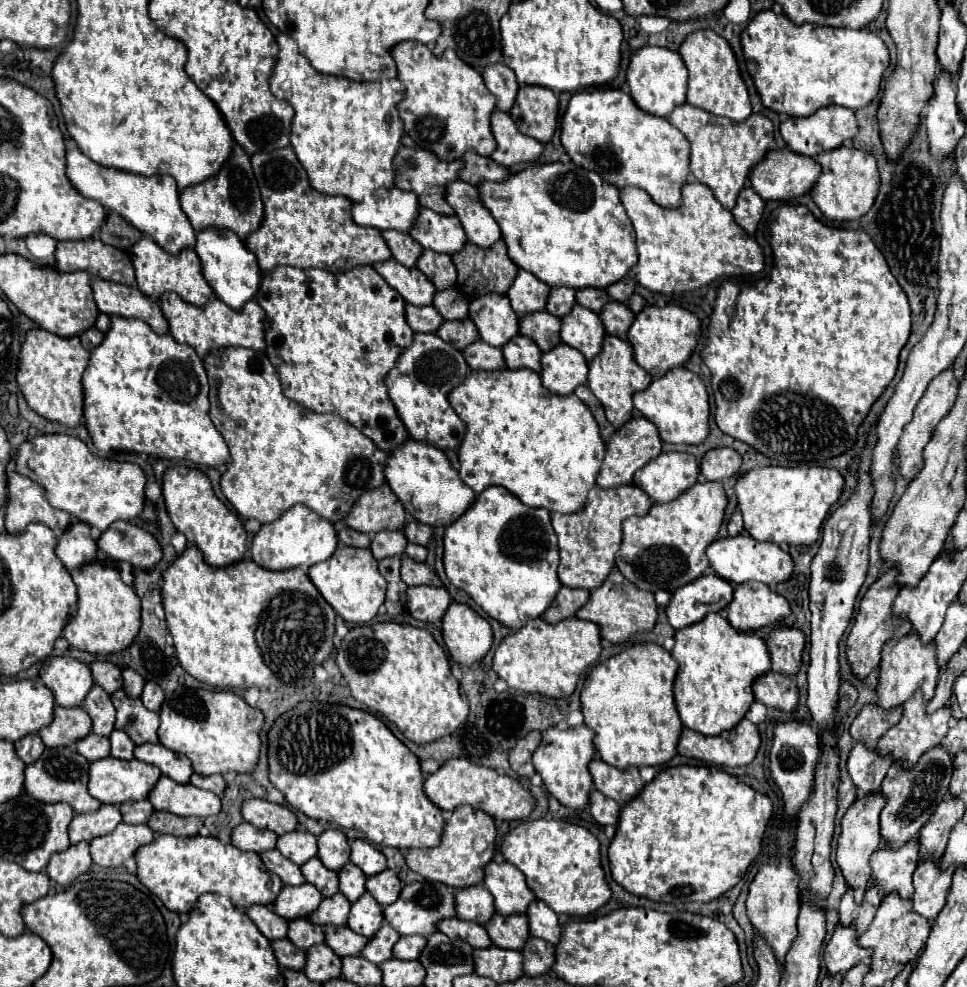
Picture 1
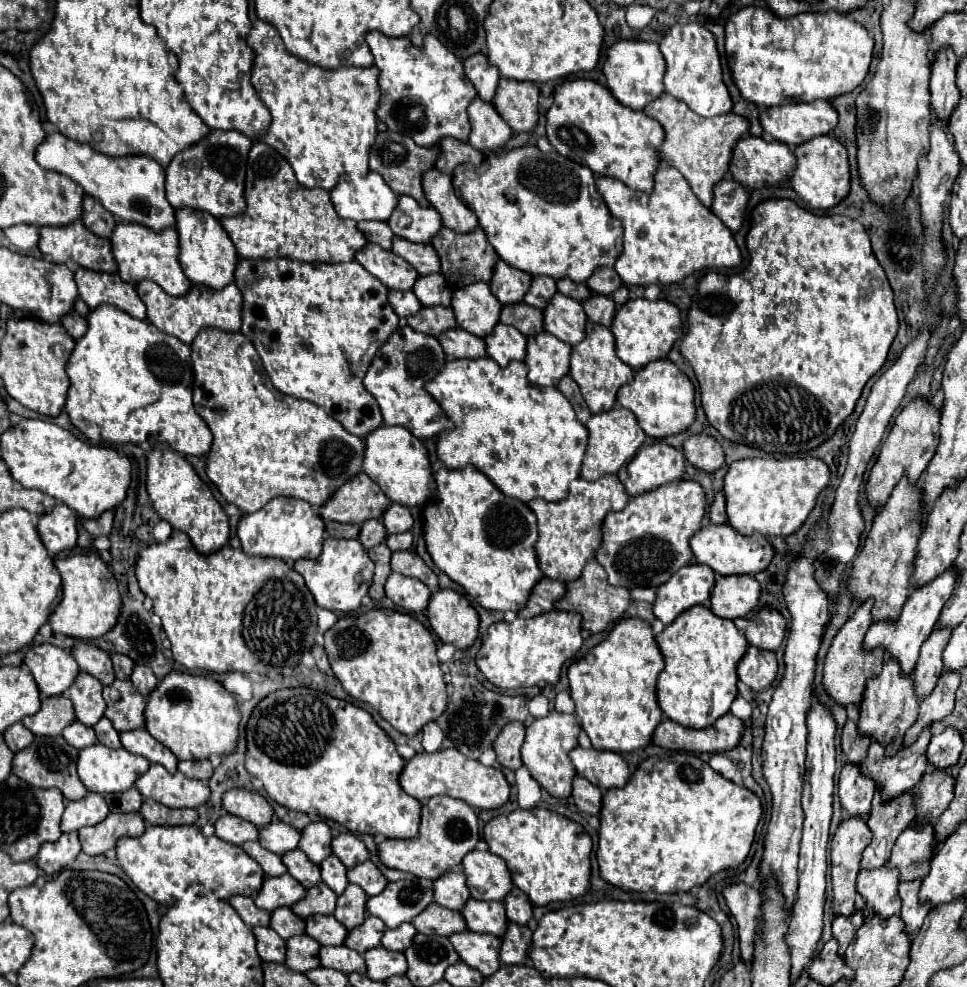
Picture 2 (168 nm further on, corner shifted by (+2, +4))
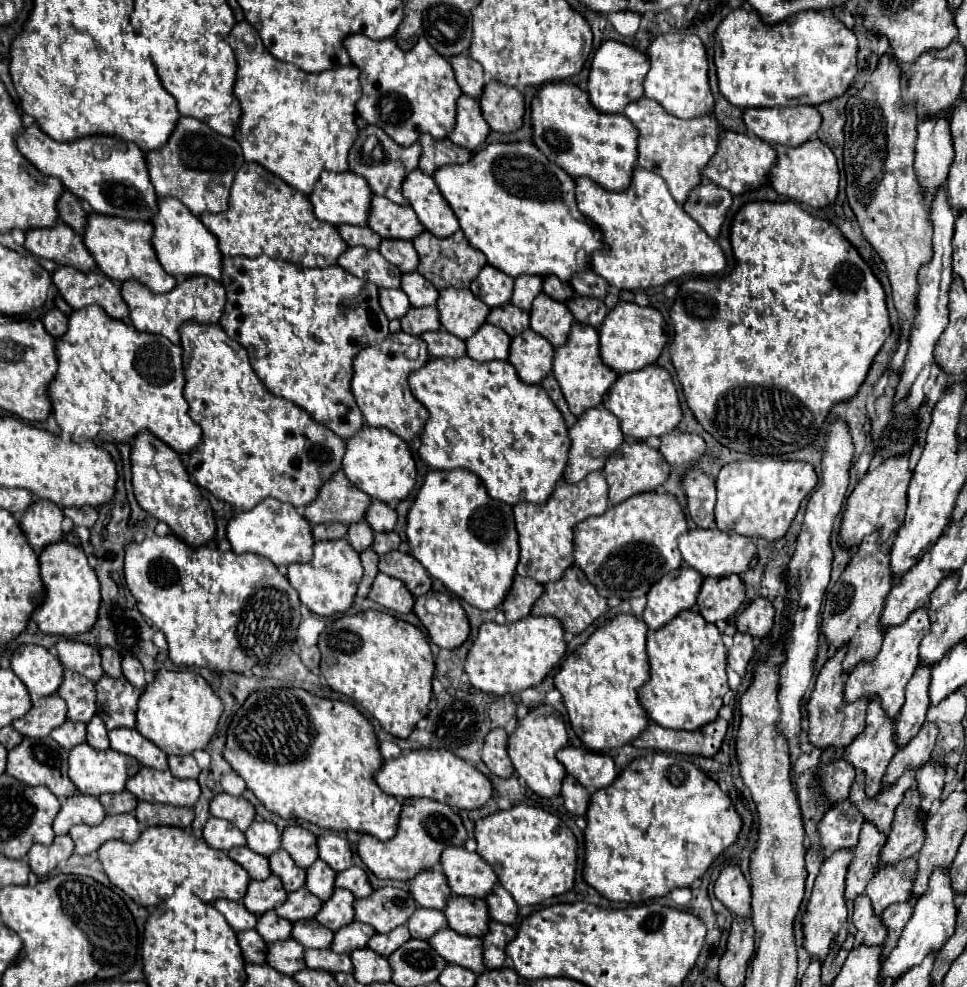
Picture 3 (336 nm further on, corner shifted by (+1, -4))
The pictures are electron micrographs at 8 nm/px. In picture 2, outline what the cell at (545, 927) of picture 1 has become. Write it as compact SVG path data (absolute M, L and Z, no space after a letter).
M511 888L511 892L505 896L505 912L511 922L525 926L531 920L531 902L521 890Z

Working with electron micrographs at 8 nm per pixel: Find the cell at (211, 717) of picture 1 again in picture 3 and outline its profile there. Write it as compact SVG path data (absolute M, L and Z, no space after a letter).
M160 670L152 684L146 686L138 700L136 730L162 748L166 756L186 756L196 750L204 750L216 730L224 712L222 700L212 686L196 672L168 672Z

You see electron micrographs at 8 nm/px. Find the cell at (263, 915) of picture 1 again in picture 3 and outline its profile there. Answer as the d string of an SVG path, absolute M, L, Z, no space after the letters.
M216 900L214 908L218 908L220 914L224 914L226 922L236 930L236 932L244 932L244 930L252 930L258 924L258 916L250 914L246 910L246 906L242 906L242 902L234 902L234 900Z

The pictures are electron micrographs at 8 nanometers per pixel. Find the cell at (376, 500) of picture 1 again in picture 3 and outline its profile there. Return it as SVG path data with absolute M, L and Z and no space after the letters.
M338 472L320 488L318 498L306 506L304 516L312 526L326 522L342 522L350 526L364 520L370 502L372 498L368 494L362 494L346 474Z

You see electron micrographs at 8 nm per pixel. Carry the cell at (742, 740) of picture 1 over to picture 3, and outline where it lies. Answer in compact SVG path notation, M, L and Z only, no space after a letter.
M716 718L714 722L702 726L696 732L686 730L668 730L658 724L650 724L646 732L642 732L640 738L636 738L632 744L636 748L646 750L660 750L660 752L680 752L680 754L696 754L704 758L712 758L728 732L728 722L724 718Z

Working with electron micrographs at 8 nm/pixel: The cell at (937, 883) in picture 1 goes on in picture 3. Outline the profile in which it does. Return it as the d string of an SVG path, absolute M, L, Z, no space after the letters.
M896 902L894 906L888 906L882 912L882 920L888 926L888 938L884 942L882 958L886 958L894 950L894 946L898 944L898 938L902 934L902 928L910 920L910 914L912 914L912 904L910 902Z

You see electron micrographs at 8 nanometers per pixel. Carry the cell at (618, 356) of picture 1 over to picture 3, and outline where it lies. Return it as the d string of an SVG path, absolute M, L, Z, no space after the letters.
M574 322L566 346L556 348L554 376L560 382L564 398L574 416L584 414L588 408L600 406L606 390L610 390L610 384L618 380L618 374L610 370L610 366L606 366L598 354L598 330L580 322Z

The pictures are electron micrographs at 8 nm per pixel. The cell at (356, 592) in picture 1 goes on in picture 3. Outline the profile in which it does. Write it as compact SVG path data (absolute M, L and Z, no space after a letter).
M326 540L314 544L314 556L306 564L288 566L288 580L292 588L298 592L300 602L318 616L336 616L344 614L352 604L358 590L358 582L362 582L362 564L356 550L350 550L350 542L342 540Z

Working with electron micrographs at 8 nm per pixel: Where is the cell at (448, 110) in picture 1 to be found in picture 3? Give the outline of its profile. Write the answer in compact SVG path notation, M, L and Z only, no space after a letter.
M352 34L350 38L344 40L344 46L348 48L348 54L350 54L354 66L356 66L358 70L362 70L362 72L360 72L360 74L362 74L362 78L360 78L360 82L362 82L362 98L358 100L358 108L356 108L356 110L358 110L358 114L360 114L368 124L382 128L382 130L384 130L394 142L398 142L400 146L412 146L412 144L416 144L418 138L420 138L420 134L430 134L430 136L436 138L436 140L444 140L444 138L450 136L450 130L454 130L454 122L456 122L456 102L458 102L458 98L462 96L462 90L460 90L460 86L458 86L458 82L456 82L456 78L454 78L454 70L450 70L450 62L448 62L446 58L442 58L442 56L426 42L426 38L420 38L418 44L416 44L410 52L404 52L404 50L394 42L394 38L386 38L386 40L378 40L378 42L376 42L376 40L372 40L372 38L362 36L362 34Z

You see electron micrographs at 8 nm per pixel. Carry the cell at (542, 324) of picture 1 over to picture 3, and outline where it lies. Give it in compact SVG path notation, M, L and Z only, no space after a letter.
M506 304L500 308L492 308L486 322L500 326L504 332L508 332L514 338L522 334L522 330L530 328L530 314L524 310L518 310L514 304Z

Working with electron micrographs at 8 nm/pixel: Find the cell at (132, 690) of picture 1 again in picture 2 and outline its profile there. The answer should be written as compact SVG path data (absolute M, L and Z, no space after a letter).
M111 654L113 660L113 670L117 680L129 680L129 674L133 670L133 660L125 654Z

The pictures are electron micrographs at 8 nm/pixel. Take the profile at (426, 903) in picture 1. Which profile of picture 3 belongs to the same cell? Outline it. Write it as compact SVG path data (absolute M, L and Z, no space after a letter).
M390 886L378 888L374 890L374 894L370 894L370 898L354 902L356 920L374 926L380 934L386 934L406 924L416 908L418 904L414 902L408 890L390 888Z

